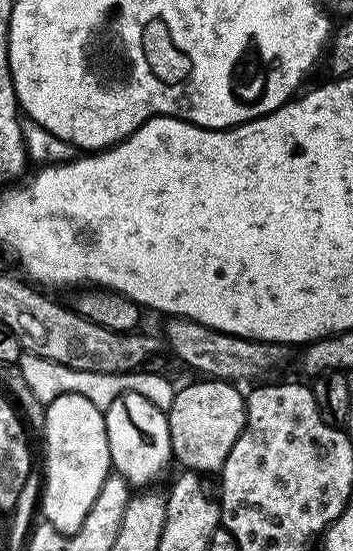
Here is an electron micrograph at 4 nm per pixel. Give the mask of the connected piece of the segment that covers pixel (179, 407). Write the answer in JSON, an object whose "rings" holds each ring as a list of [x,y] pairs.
{"rings":[[[201,378],[200,383],[188,383],[177,390],[166,412],[170,425],[170,445],[173,460],[181,468],[201,473],[216,473],[224,466],[234,441],[244,428],[246,395],[237,384],[222,379]]]}

